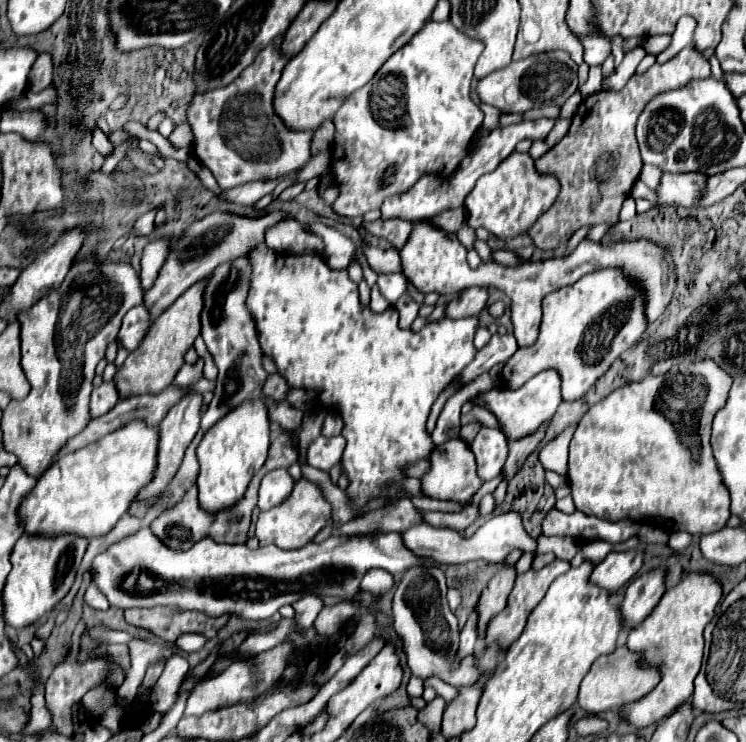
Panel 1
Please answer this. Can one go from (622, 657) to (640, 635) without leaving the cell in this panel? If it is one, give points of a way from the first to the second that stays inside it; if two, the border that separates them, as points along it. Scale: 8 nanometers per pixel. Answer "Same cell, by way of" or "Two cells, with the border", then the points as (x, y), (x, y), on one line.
Two cells, with the border (662, 672), (660, 667), (658, 667), (658, 665), (656, 664), (643, 664), (642, 655), (640, 653), (636, 653), (632, 650), (629, 650), (624, 641)

